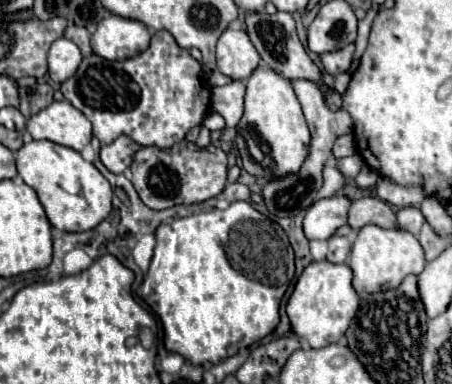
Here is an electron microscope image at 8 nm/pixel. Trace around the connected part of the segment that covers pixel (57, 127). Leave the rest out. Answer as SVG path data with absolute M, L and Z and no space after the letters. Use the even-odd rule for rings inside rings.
M67 99L53 101L43 111L27 119L27 131L33 139L47 139L57 145L81 151L91 141L89 119Z

